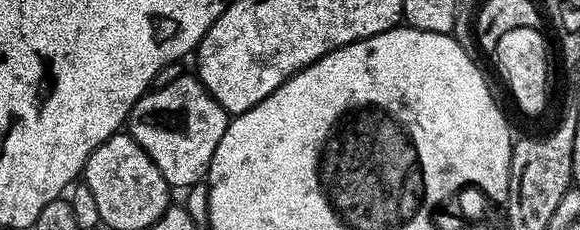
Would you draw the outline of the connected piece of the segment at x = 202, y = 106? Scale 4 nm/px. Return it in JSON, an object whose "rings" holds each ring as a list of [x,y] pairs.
{"rings":[[[181,76],[170,80],[170,84],[149,89],[136,101],[126,123],[127,133],[154,160],[172,188],[205,181],[214,148],[218,148],[218,140],[222,140],[230,121],[230,115],[210,96],[199,77],[191,77]]]}

